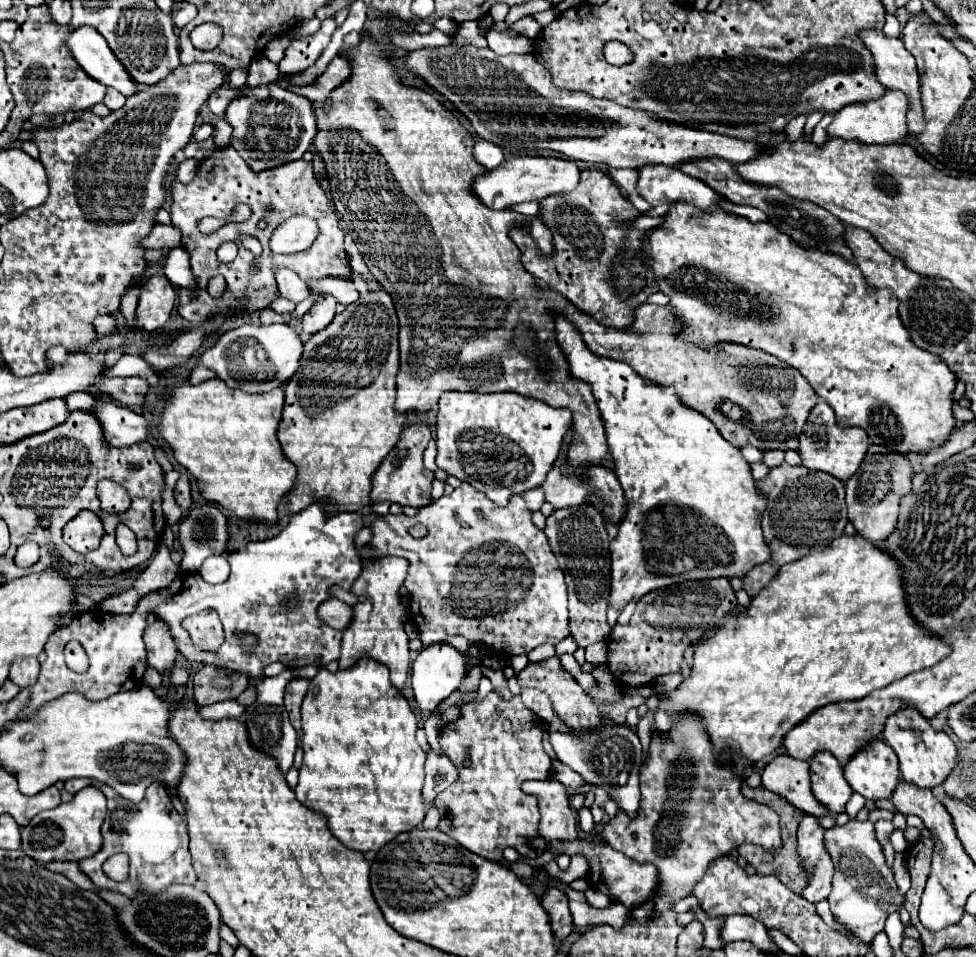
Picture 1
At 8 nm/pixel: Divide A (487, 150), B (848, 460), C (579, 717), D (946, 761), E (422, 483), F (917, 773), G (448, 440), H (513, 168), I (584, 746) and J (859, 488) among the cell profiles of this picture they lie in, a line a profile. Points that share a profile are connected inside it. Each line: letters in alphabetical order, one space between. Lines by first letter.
A
B
C
D F
E
G
H
I
J

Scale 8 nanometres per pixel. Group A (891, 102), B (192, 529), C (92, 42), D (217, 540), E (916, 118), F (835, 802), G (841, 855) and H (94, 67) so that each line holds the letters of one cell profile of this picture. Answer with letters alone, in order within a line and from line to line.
A
B D
C H
E
F
G

